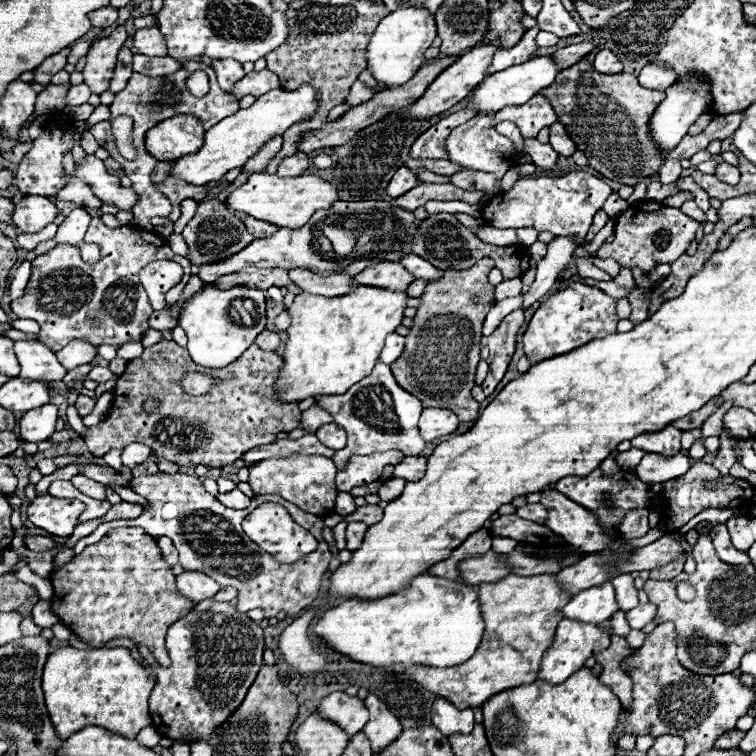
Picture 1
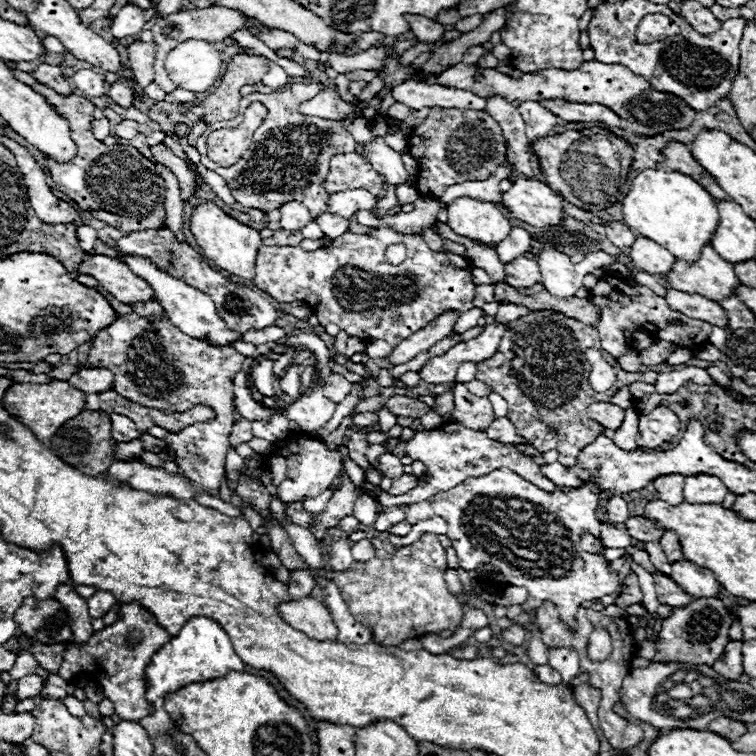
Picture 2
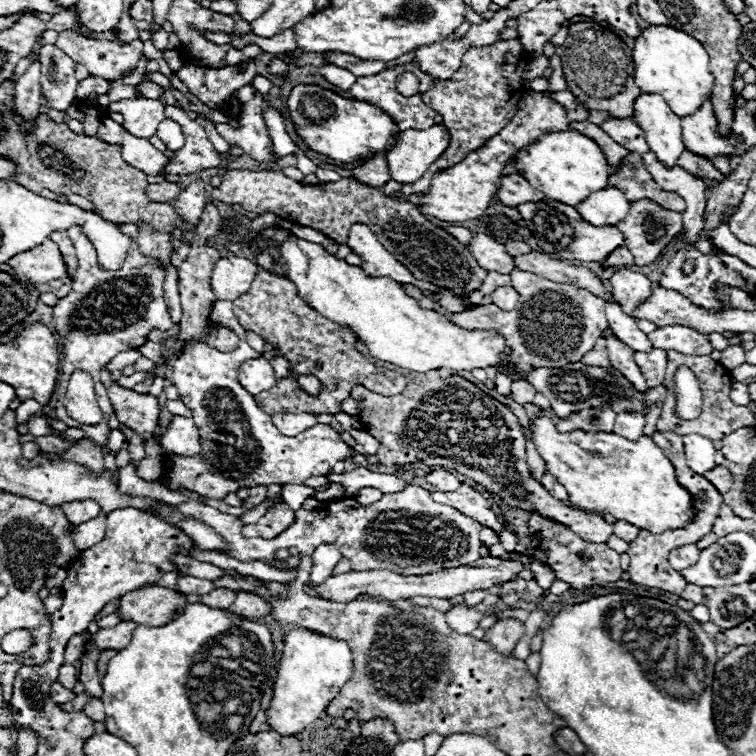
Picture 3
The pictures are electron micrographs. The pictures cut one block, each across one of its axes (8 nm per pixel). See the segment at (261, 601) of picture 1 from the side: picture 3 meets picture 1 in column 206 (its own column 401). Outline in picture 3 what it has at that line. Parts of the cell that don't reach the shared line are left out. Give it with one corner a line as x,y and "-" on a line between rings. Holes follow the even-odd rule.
408,484
404,492
396,492
396,494
384,494
382,500
370,504
370,506
362,506
360,502
356,502
354,498
342,498
342,500
334,500
330,502
326,508
320,510
296,510
296,520
292,522
292,526
288,526
282,534
278,534
272,540
264,540
264,538
250,538
246,540
242,536
242,522
238,516
232,514
224,514
212,506
206,504
198,504
194,500
186,500
178,506
170,506
172,510
180,512
180,514
188,514
208,526
212,526
226,542
228,542
228,558
240,560
240,562
252,562
252,560
262,560
262,562
272,562
276,550
280,548
296,548
300,556
312,556
314,550
320,544
334,544
340,554
344,558
350,560
352,570
396,570
398,574
430,574
436,570
448,570
452,566
466,566
468,562
474,562
476,558
480,558
480,522
460,514
458,510
452,510
450,506
438,504
430,498
430,492

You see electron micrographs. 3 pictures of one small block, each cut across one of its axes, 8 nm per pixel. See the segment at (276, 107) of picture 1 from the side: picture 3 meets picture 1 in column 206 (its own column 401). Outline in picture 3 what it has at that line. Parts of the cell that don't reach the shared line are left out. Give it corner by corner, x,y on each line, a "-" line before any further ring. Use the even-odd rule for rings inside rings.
436,124
432,130
402,130
394,140
394,146
386,150
392,180
410,184
416,182
440,154
444,154
450,144
450,134
442,124

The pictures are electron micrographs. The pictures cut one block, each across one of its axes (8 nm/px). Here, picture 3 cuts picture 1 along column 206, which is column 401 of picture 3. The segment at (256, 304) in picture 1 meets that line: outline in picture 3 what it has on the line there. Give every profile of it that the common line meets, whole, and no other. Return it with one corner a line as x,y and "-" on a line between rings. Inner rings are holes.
292,232
286,242
278,244
278,264
274,264
274,256
270,254
272,244
274,240
268,240
266,250
256,254
256,264
270,274
294,282
300,298
304,298
304,302
308,302
308,306
312,306
316,312
352,328
352,332
368,346
374,358
396,364
410,372
426,372
436,368
472,370
496,366
508,374
508,370
500,366
498,358
498,354
506,348
506,342
494,330
470,332
458,328
442,314
420,308
420,304
404,292
400,282
386,276
372,278
360,266
350,266
346,260
328,254
320,244
302,240

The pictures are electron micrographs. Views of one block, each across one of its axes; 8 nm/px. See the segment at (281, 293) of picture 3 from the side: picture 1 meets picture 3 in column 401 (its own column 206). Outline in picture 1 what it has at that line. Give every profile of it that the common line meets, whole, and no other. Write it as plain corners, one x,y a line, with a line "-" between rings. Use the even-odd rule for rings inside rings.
188,372
182,378
182,390
192,394
192,396
206,394
210,390
210,386
216,386
216,384
218,384
216,378
208,376
208,374
202,374
202,372

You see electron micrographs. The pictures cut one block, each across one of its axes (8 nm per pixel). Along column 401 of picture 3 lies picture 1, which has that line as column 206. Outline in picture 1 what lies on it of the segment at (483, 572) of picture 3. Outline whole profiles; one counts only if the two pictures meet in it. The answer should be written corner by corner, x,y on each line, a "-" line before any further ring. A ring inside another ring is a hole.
182,572
178,576
178,592
194,604
212,598
220,590
220,584
204,572

